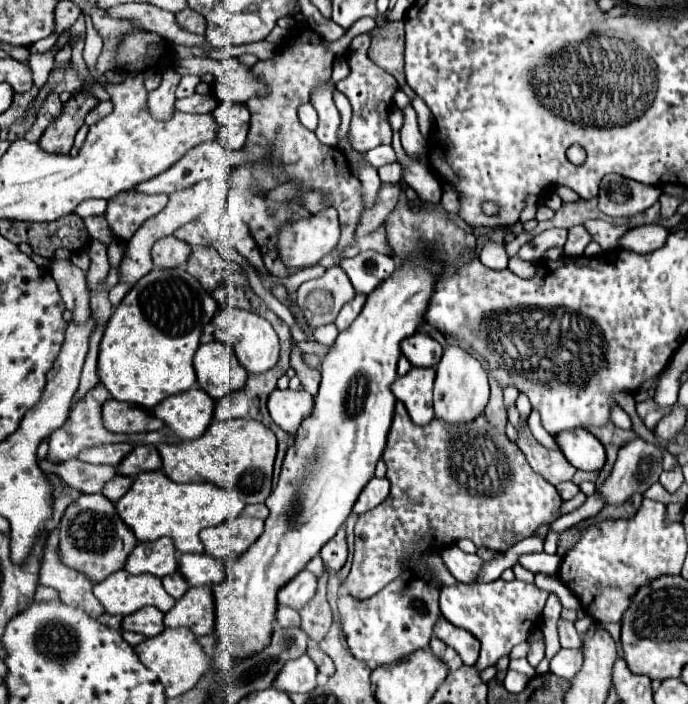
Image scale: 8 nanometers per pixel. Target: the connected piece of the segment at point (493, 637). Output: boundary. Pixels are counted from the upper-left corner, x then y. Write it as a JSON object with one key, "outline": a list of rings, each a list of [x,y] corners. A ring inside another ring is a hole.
{"outline":[[[491,581],[491,583],[455,583],[445,585],[439,593],[439,607],[447,621],[453,625],[467,629],[481,641],[481,659],[477,661],[477,669],[483,671],[489,665],[495,665],[499,657],[509,655],[509,651],[527,639],[529,629],[537,625],[541,619],[545,601],[549,593],[545,589],[537,589],[535,585],[527,585],[521,581]]]}

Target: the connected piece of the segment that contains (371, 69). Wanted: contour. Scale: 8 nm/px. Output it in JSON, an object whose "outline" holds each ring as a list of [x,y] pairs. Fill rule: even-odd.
{"outline":[[[357,35],[351,45],[349,45],[349,53],[347,53],[347,65],[349,65],[349,75],[341,81],[337,81],[337,91],[341,91],[351,107],[353,107],[353,119],[351,119],[351,127],[349,127],[349,143],[355,151],[369,151],[377,145],[383,143],[391,143],[391,125],[389,125],[389,107],[393,103],[393,95],[397,91],[397,81],[393,75],[389,75],[387,71],[379,69],[369,57],[369,43],[371,43],[371,35]]]}

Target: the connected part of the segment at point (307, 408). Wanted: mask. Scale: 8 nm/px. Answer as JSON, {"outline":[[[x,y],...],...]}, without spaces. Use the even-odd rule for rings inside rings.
{"outline":[[[275,389],[269,395],[267,409],[271,419],[289,435],[295,435],[301,421],[309,417],[313,409],[313,397],[309,393],[301,391],[291,391],[291,389]]]}

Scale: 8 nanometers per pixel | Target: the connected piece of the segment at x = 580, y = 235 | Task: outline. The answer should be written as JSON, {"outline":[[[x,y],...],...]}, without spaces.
{"outline":[[[577,225],[577,227],[571,227],[569,229],[569,239],[567,239],[567,245],[565,245],[565,255],[569,257],[581,257],[583,255],[583,249],[593,241],[593,237],[589,235],[589,231],[583,227],[583,225]]]}

